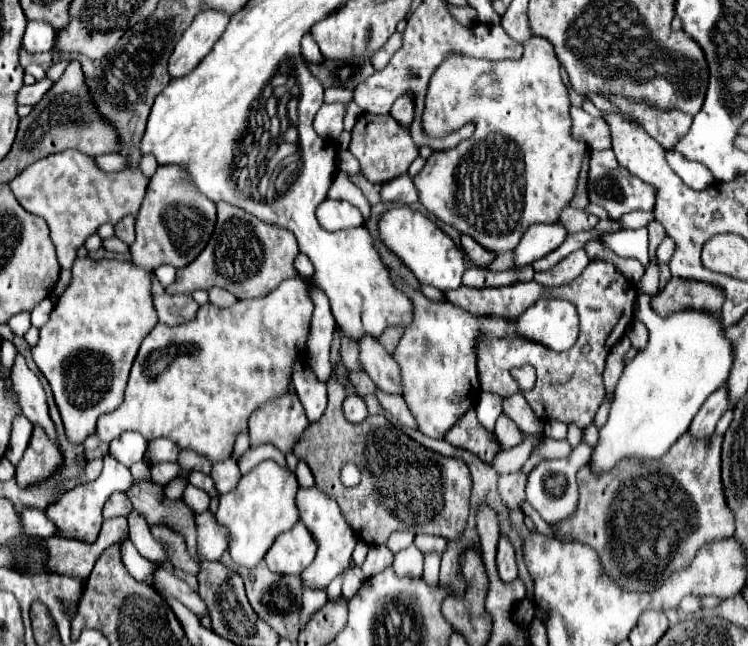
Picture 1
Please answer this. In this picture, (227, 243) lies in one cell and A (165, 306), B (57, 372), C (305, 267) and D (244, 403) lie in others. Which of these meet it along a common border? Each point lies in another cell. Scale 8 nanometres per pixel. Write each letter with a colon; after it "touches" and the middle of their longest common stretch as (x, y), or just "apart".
A: touches (178, 293)
B: touches (206, 242)
C: touches (298, 271)
D: touches (287, 279)

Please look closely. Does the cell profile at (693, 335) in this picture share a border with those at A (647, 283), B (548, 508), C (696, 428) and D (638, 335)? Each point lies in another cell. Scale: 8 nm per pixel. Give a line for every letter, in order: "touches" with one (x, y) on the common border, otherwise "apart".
A: touches (645, 292)
B: touches (590, 455)
C: touches (701, 405)
D: touches (646, 329)

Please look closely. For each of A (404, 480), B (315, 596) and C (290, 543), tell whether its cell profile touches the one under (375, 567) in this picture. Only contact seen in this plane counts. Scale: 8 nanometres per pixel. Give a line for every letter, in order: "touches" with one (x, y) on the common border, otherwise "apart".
A: touches (378, 544)
B: apart
C: apart

